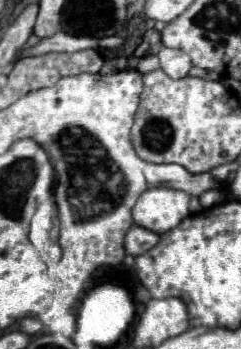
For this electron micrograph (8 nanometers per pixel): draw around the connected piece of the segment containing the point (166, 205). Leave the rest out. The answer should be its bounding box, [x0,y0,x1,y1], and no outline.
[133,188,189,234]

